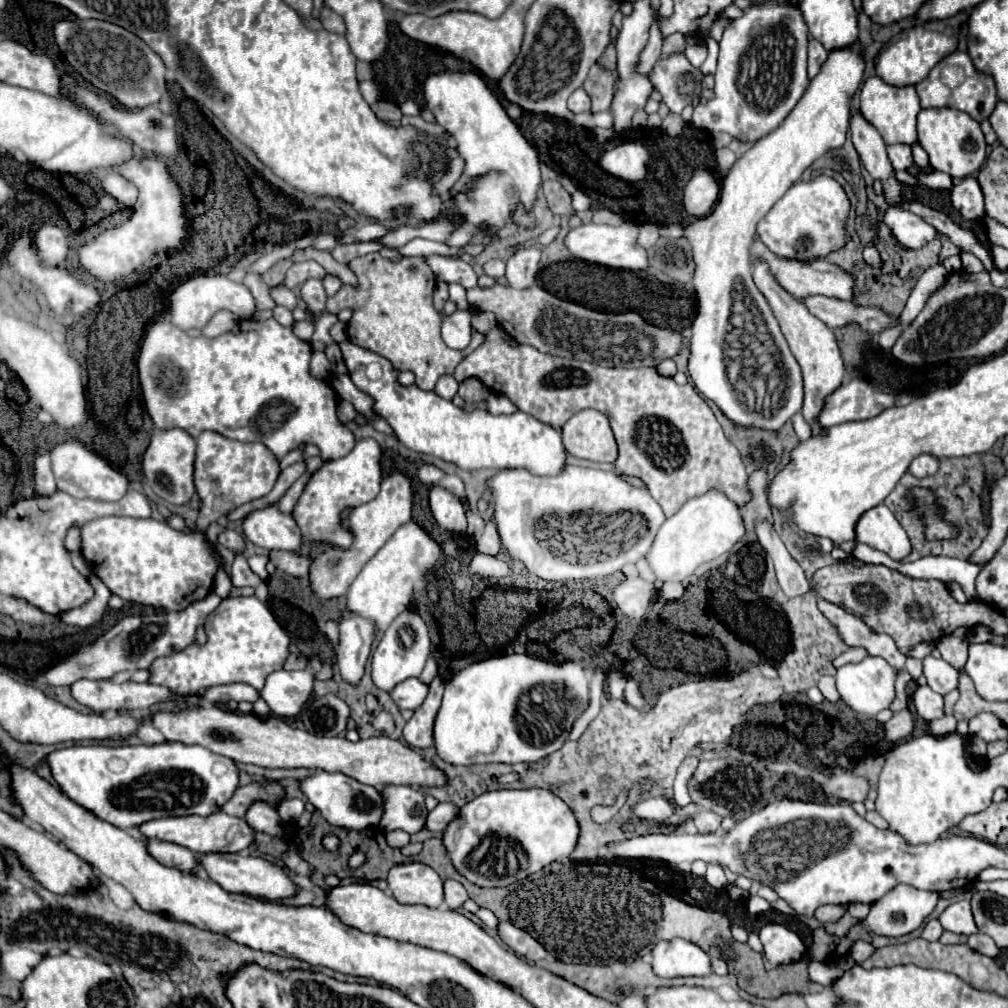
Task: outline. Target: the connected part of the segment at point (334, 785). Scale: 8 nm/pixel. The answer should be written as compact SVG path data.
M319 772L311 778L301 780L301 790L305 792L307 800L325 816L325 820L331 826L339 828L349 828L349 830L365 830L369 826L377 826L383 816L383 796L377 788L359 784L357 780L351 780L349 776L343 774L329 774L329 772Z

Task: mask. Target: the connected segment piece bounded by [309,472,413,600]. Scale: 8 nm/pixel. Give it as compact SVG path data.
M393 472L391 476L383 478L381 490L371 502L361 504L349 512L347 530L353 534L351 548L327 550L321 556L317 556L309 568L309 584L319 600L331 600L343 596L351 586L351 580L355 580L355 576L363 568L363 564L367 564L367 560L371 560L371 556L375 556L375 552L379 552L385 546L385 542L395 534L395 530L401 524L411 520L411 506L413 506L411 496L413 492L409 478L401 472Z

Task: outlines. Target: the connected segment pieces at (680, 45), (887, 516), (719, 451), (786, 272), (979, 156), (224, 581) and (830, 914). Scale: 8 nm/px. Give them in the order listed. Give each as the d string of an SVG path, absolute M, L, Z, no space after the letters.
M673 34L673 36L669 36L669 38L665 38L665 44L663 44L663 48L661 48L661 58L669 58L669 56L673 56L673 54L677 54L677 52L683 52L685 50L685 38L681 36L681 34Z
M881 504L859 518L855 528L857 542L863 542L875 550L889 554L893 560L903 560L911 554L911 542L903 526L897 522L893 512Z
M493 328L485 334L485 342L467 358L463 358L453 372L457 382L463 382L471 376L479 378L489 390L509 396L509 400L519 410L543 420L545 424L551 424L557 430L583 408L593 408L609 416L619 446L619 458L615 462L617 472L641 478L647 484L651 496L661 504L665 516L673 516L685 504L685 500L701 496L709 490L721 490L737 504L743 504L751 498L747 490L747 470L741 454L735 444L725 438L713 410L707 406L695 386L679 386L673 378L661 376L655 368L605 368L591 362L547 356L531 346L507 344L501 330Z
M755 240L751 246L751 258L757 260L767 260L773 276L777 278L777 282L793 296L797 298L807 298L807 296L829 296L829 298L837 298L837 300L853 300L855 296L855 280L849 272L845 272L843 268L839 268L837 264L831 264L827 260L815 260L811 264L799 264L797 260L779 260L777 256L771 256L771 252L767 252L767 248L763 248L761 240Z
M953 108L921 110L917 116L917 132L919 132L919 144L929 154L931 166L935 170L949 174L951 178L971 176L985 162L987 144L985 144L983 132L979 128L979 122L975 122L965 112L959 112Z
M207 540L207 546L209 546L209 550L213 552L213 556L215 556L215 560L217 560L217 572L215 572L213 592L215 592L217 596L225 598L225 596L229 594L229 590L231 590L231 578L229 578L229 576L227 576L227 572L225 572L225 566L223 566L223 558L221 558L221 554L217 552L215 544L213 544L211 540Z
M823 906L823 908L817 908L815 918L821 924L827 924L827 922L837 922L843 914L845 914L845 906Z

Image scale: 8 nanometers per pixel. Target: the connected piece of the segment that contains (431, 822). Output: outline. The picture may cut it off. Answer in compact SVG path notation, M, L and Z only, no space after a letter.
M443 802L443 804L437 804L435 810L429 812L427 816L427 824L425 824L425 830L431 830L431 832L443 832L447 828L447 824L457 818L459 814L459 808L453 804L453 802Z

